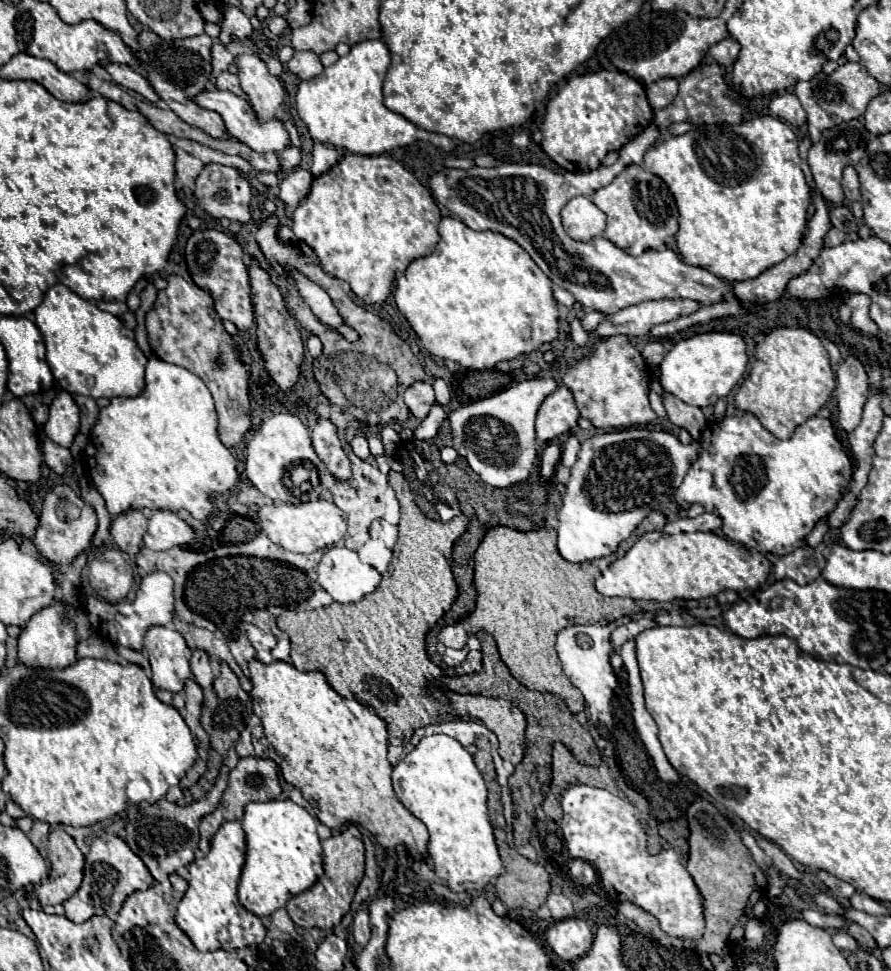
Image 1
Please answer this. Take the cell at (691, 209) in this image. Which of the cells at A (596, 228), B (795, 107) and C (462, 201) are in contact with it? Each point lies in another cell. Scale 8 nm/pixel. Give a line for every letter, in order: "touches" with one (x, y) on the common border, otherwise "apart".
A: apart
B: touches (784, 121)
C: touches (702, 267)

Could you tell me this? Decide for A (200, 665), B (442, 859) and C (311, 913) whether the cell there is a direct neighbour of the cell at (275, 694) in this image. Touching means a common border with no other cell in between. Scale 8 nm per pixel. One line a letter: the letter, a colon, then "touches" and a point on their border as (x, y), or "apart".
A: apart
B: touches (410, 811)
C: touches (344, 827)

